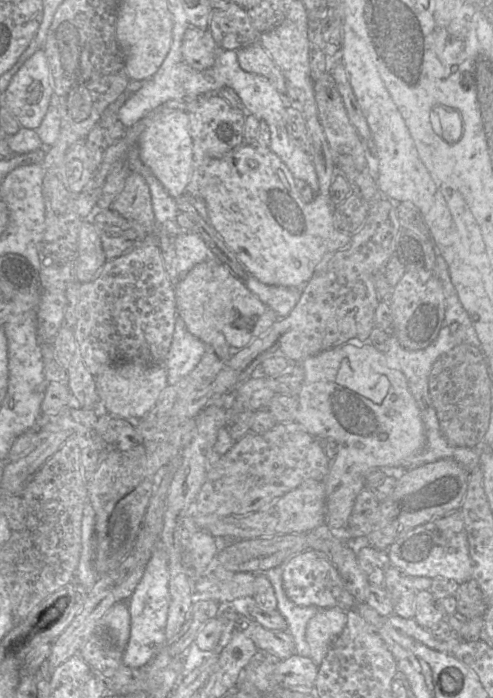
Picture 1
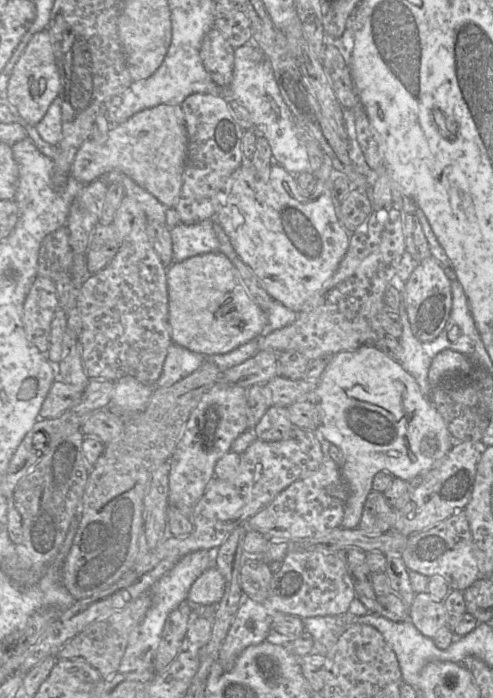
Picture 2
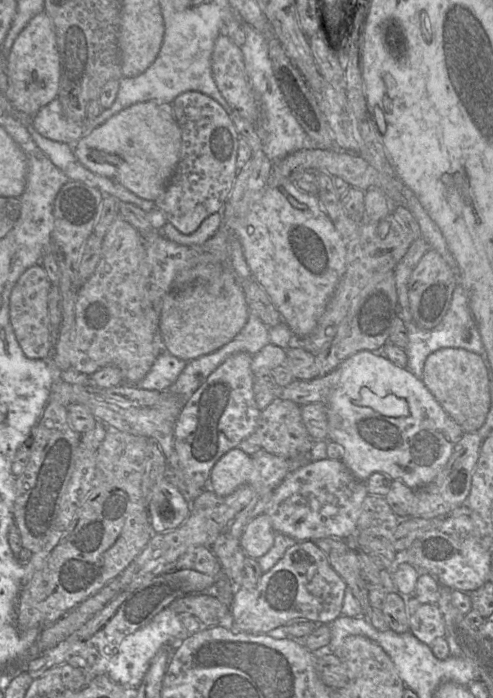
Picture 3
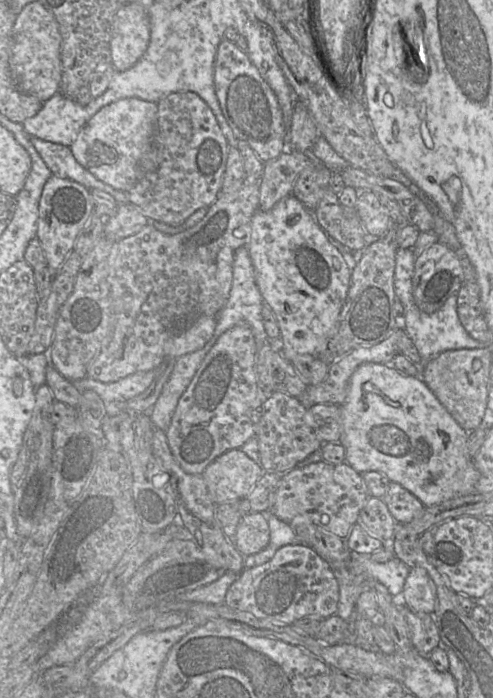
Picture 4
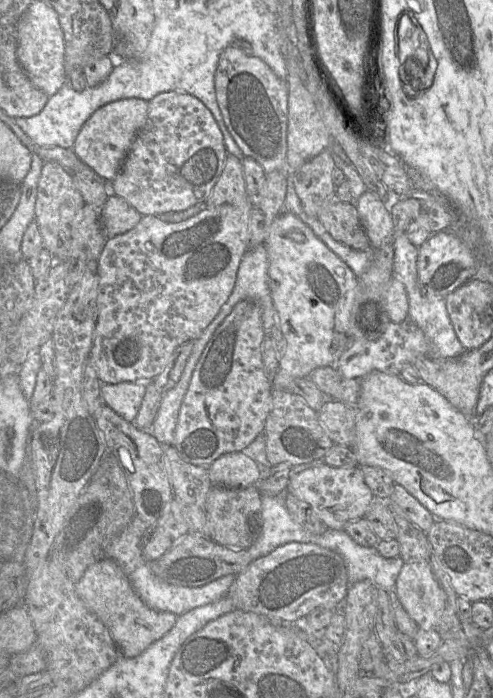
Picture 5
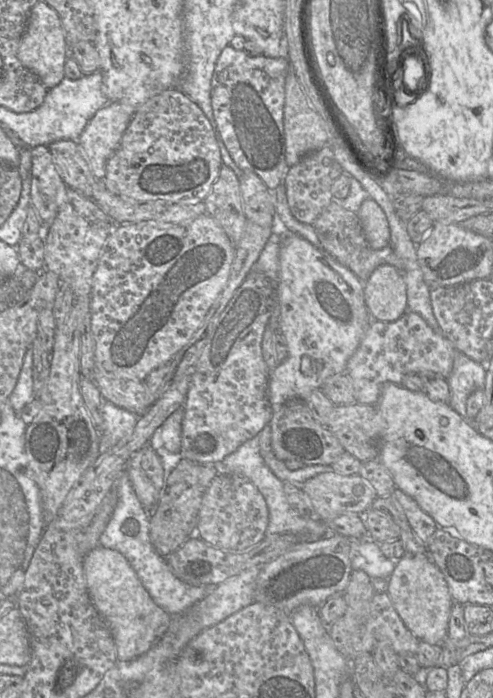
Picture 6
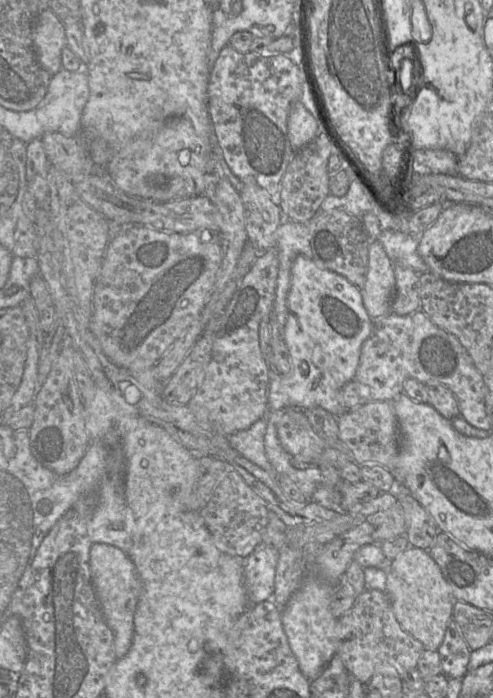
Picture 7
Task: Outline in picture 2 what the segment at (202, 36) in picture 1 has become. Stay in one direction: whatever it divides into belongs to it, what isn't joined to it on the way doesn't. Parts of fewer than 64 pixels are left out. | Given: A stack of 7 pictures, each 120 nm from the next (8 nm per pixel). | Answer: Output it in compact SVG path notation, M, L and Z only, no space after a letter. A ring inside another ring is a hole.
M214 27L203 37L200 58L205 70L220 88L228 86L232 80L234 50Z

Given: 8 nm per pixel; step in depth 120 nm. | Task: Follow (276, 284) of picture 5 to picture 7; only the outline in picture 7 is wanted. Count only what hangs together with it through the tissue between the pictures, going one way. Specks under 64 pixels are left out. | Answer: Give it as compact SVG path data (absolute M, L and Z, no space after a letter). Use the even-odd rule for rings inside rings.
M298 255L291 267L287 309L288 314L282 339L291 355L292 369L288 374L271 374L268 408L270 411L279 411L284 408L307 410L321 407L339 417L346 410L342 404L342 388L346 383L355 379L362 345L371 334L374 323L363 306L361 290L343 276L322 269L310 258Z

